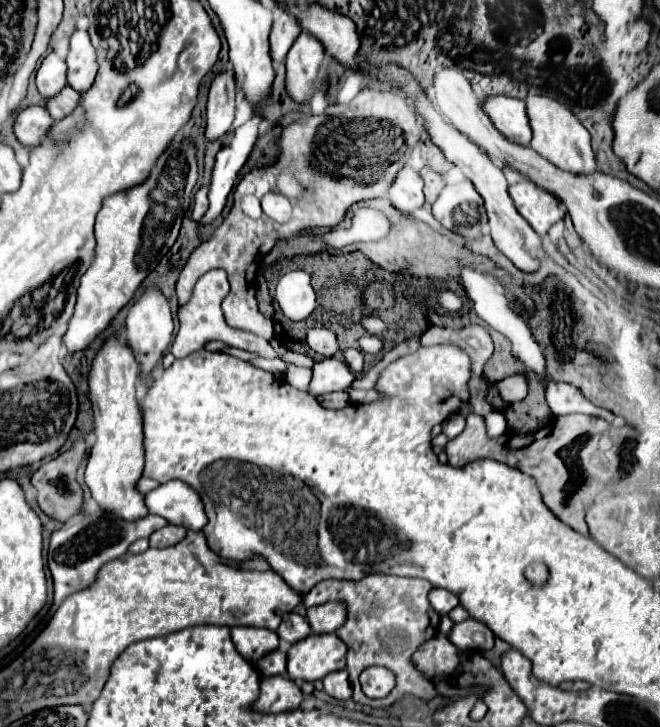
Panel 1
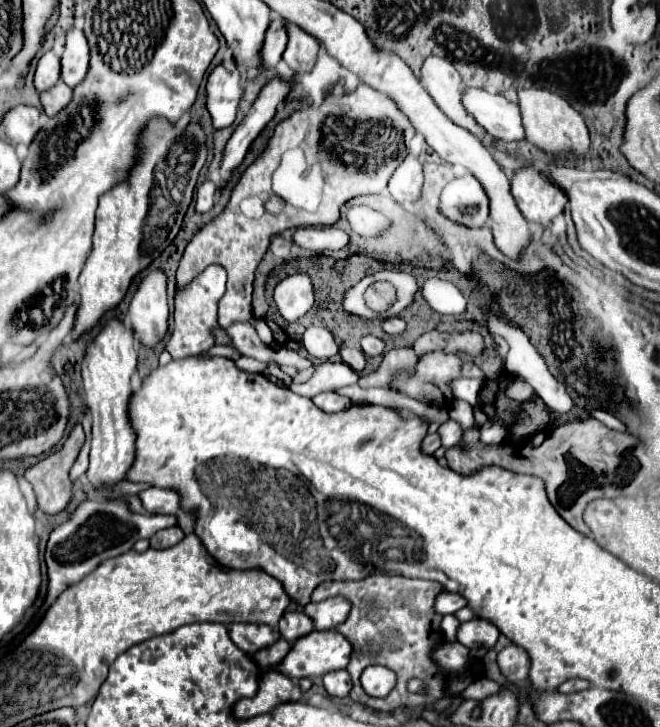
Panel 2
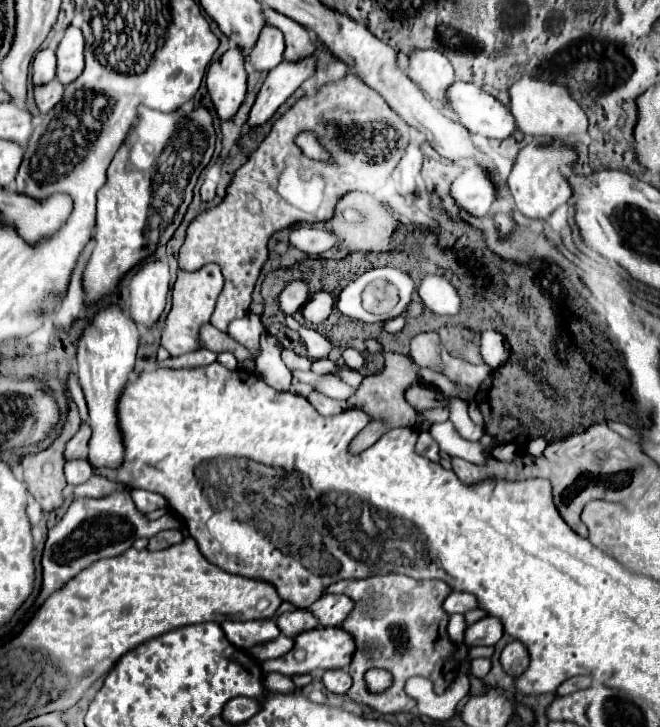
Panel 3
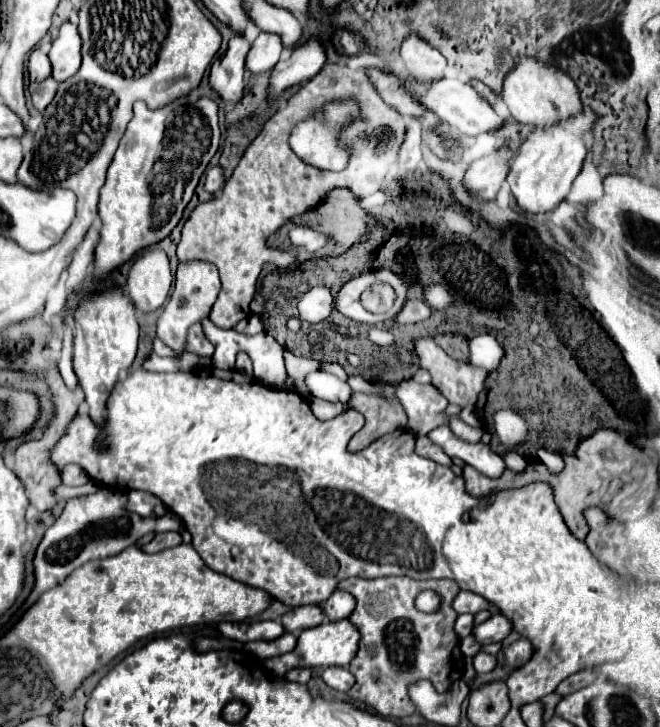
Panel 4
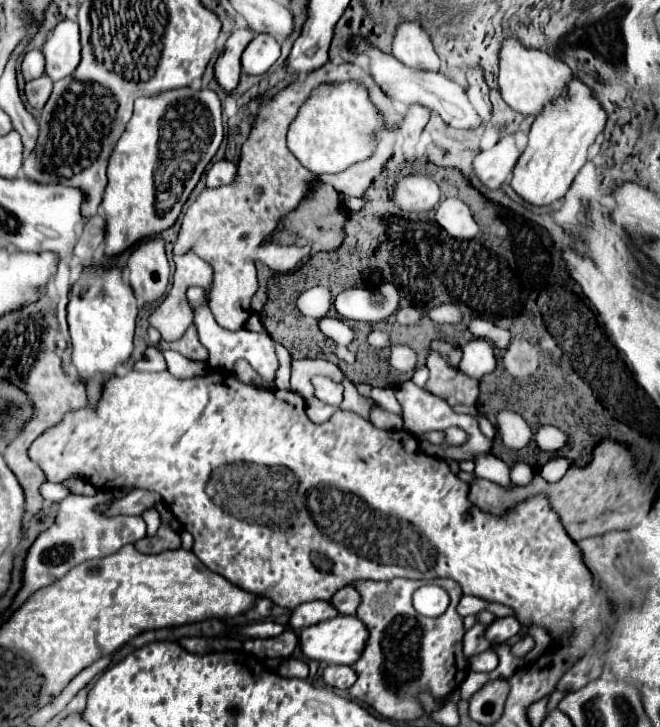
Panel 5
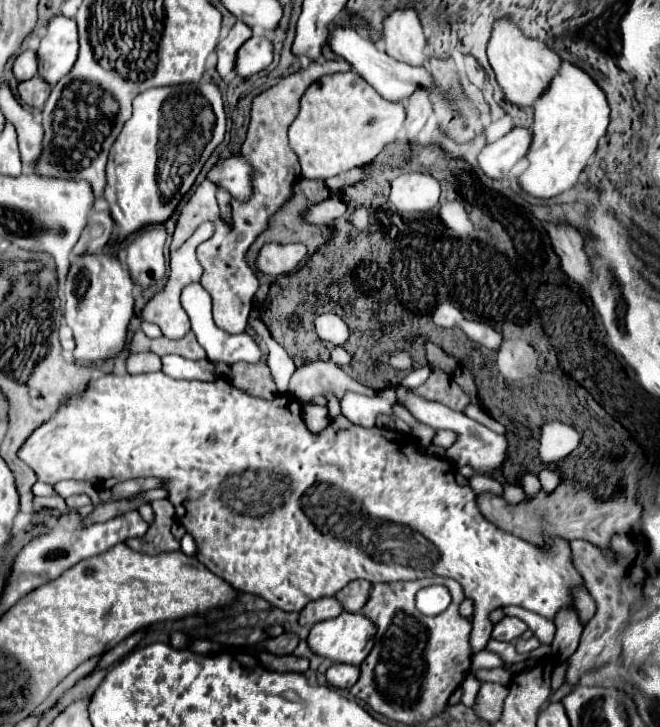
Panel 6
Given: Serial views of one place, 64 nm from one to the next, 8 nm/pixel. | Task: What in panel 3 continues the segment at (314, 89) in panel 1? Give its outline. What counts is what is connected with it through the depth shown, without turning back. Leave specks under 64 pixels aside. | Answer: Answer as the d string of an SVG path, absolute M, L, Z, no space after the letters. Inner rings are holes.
M266 6L264 14L266 22L280 28L286 38L286 60L302 60L304 56L312 56L316 52L316 42L308 36L308 30L304 26Z

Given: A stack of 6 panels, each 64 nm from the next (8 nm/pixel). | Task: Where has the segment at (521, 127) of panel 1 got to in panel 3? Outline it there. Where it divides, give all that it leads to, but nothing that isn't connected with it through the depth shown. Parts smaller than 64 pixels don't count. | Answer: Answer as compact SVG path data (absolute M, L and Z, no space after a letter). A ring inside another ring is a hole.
M456 82L450 86L448 90L450 96L450 106L444 110L450 118L454 118L456 122L460 122L462 126L466 126L472 134L482 134L486 138L496 138L496 140L506 140L510 136L514 136L516 128L516 120L512 120L512 112L508 106L504 106L498 98L494 98L492 94L484 92L480 86L476 84L466 84L466 82Z

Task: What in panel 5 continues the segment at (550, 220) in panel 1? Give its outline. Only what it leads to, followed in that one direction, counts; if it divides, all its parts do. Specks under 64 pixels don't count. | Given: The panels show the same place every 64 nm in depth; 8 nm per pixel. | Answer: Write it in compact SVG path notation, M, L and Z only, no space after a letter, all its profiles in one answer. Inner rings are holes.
M576 78L568 86L568 96L552 102L544 112L534 120L528 132L526 150L520 154L510 186L512 190L532 206L550 206L560 200L580 168L586 162L588 148L602 132L606 122L606 112L594 100L590 88L580 84Z

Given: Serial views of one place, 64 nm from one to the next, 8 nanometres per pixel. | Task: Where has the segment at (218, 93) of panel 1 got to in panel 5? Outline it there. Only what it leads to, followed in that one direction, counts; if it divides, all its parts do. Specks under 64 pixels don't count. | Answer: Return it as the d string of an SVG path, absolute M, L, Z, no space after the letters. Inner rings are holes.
M246 28L234 30L224 44L224 52L218 56L214 64L214 78L226 92L234 92L240 84L240 76L242 76L240 56L244 52L244 46L248 46L252 38L254 36Z

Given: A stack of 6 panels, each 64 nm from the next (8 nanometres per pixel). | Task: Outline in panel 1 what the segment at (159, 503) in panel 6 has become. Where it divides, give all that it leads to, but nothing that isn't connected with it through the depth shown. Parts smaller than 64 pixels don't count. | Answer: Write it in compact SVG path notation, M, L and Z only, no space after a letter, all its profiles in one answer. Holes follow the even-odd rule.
M164 526L164 528L156 530L156 532L150 536L150 546L152 546L152 548L174 546L174 544L178 544L180 540L184 540L186 532L188 532L188 530L186 530L184 526Z

